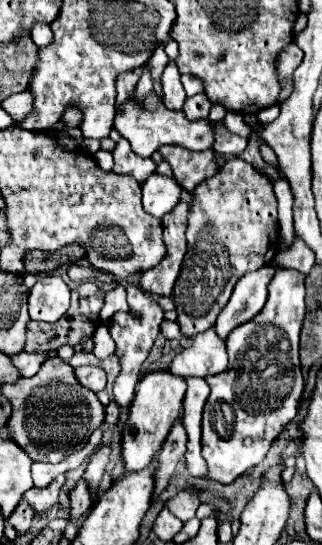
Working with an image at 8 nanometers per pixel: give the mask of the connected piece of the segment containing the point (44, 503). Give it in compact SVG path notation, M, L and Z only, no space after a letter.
M59 476L49 486L45 486L45 488L31 488L31 490L27 490L23 498L31 504L31 508L35 512L45 512L53 504L57 504L57 496L59 496L59 490L61 490L63 482L65 482L63 476Z

